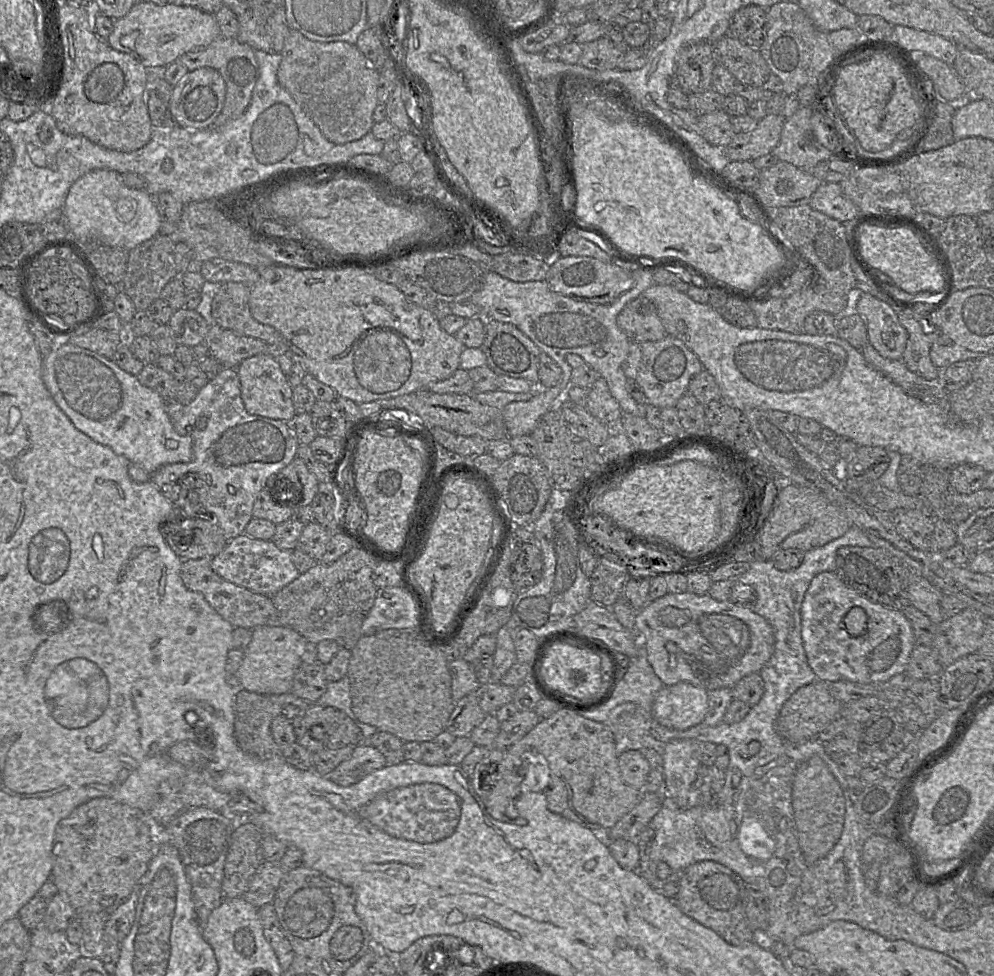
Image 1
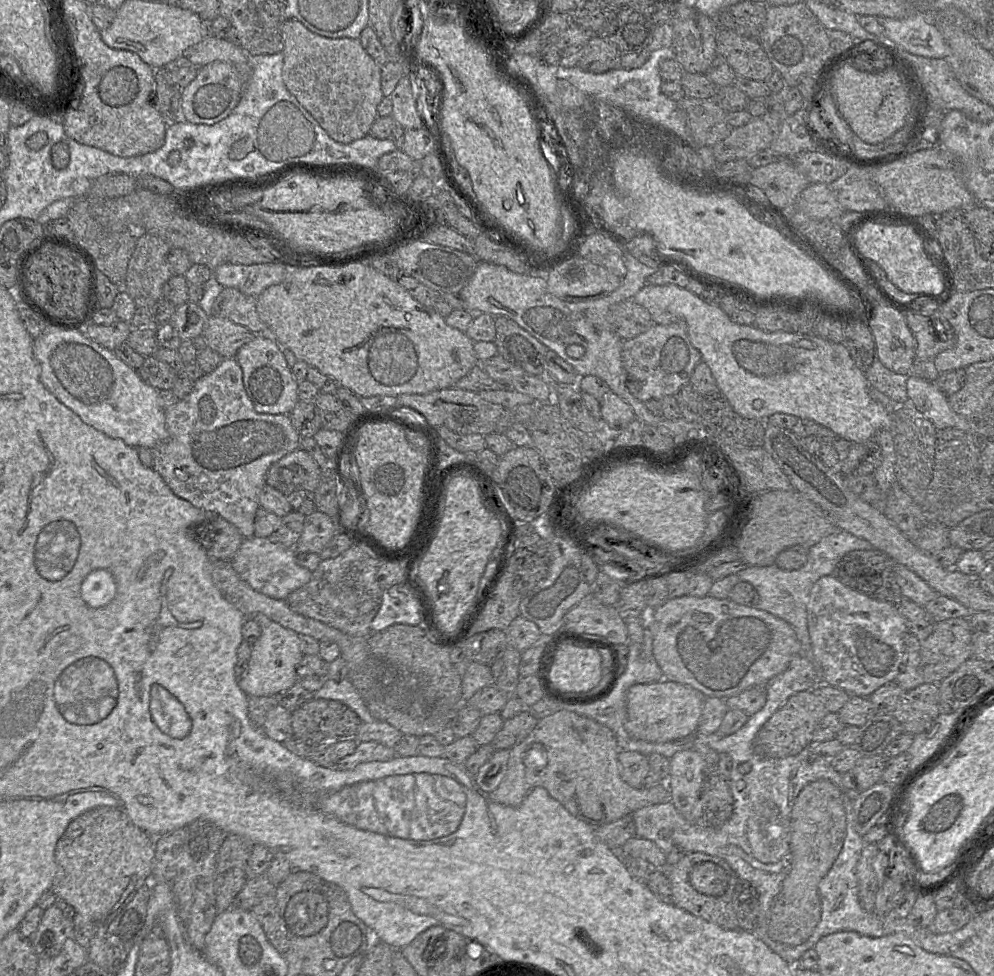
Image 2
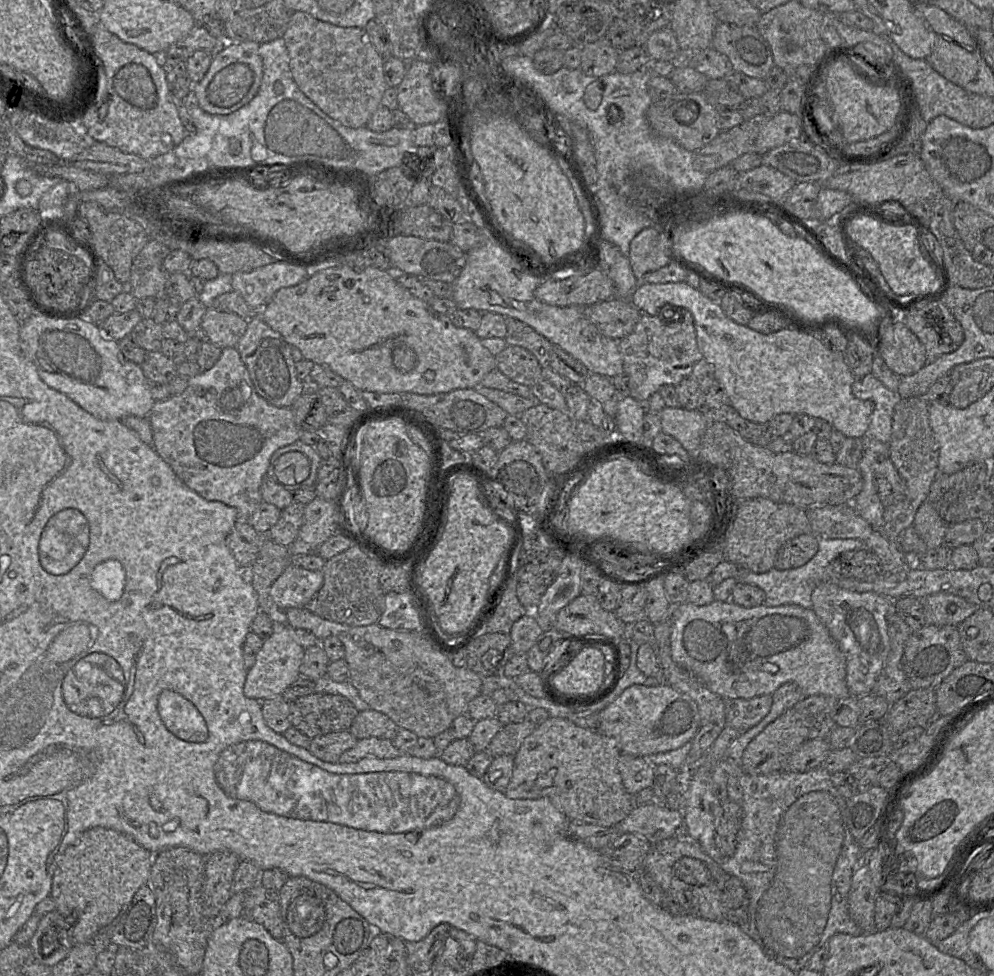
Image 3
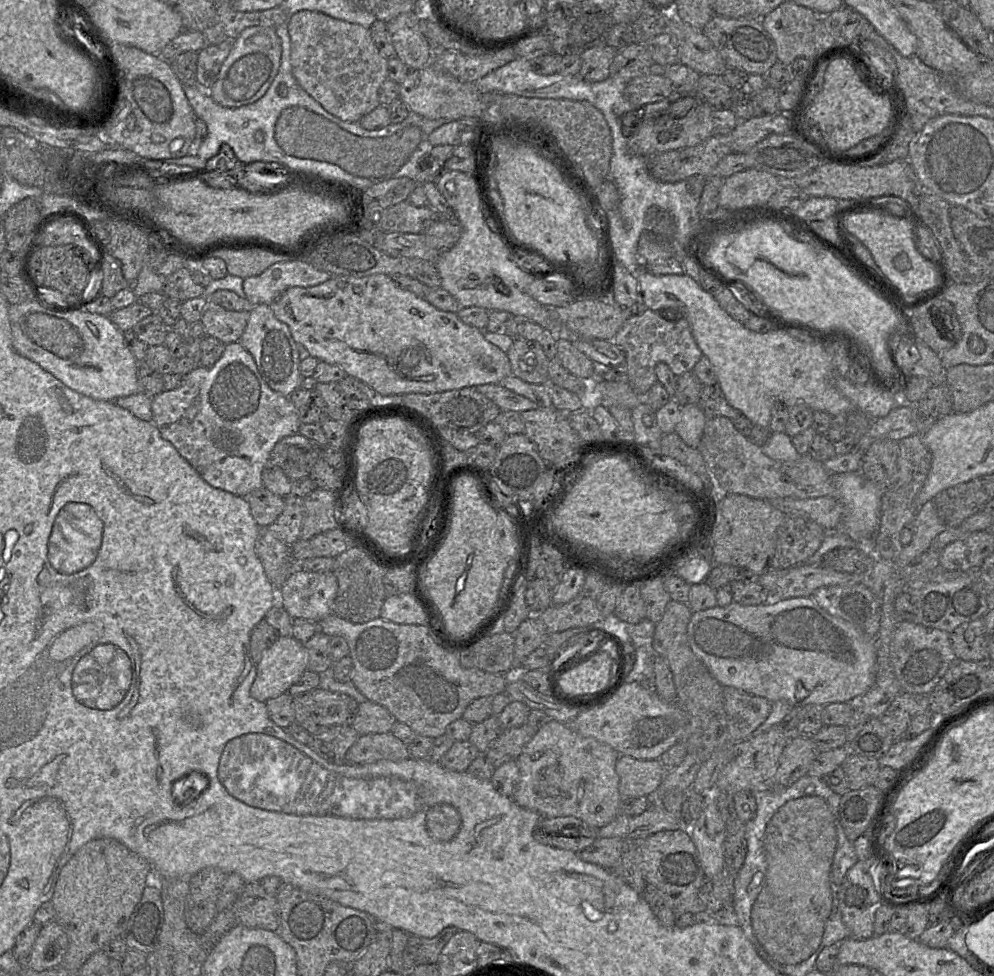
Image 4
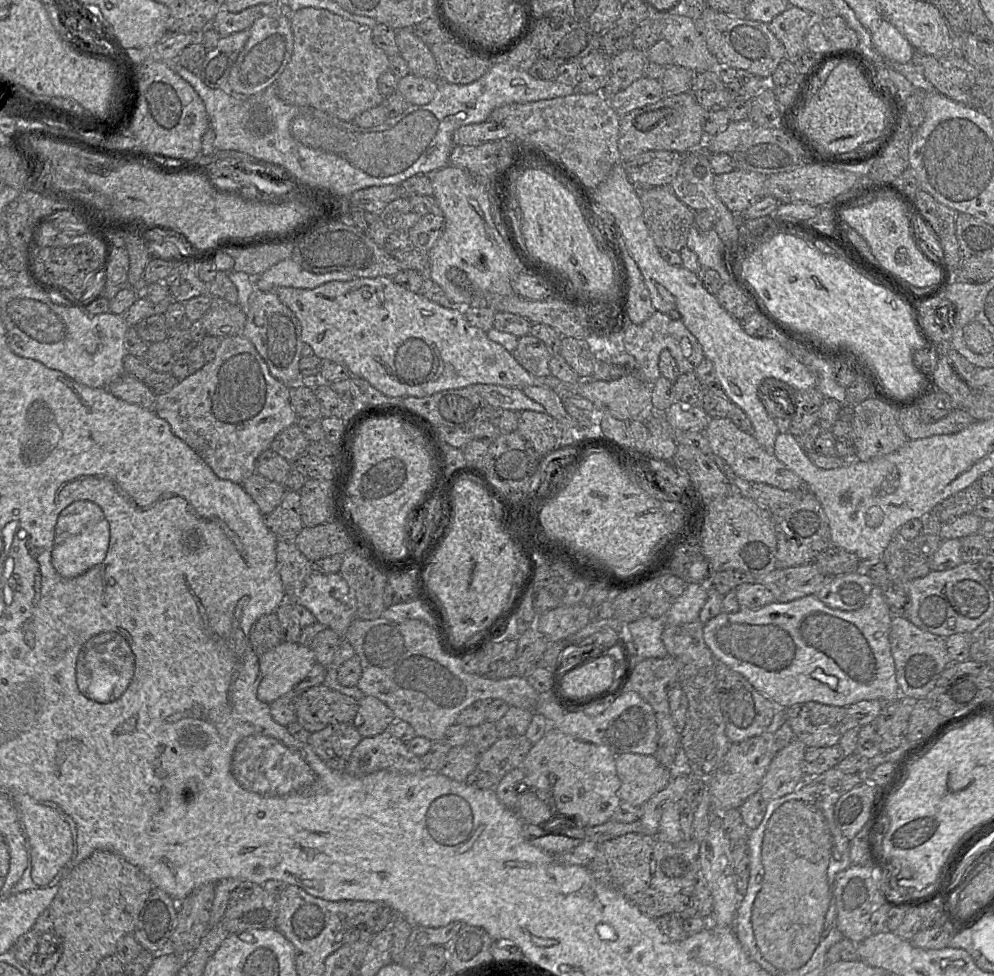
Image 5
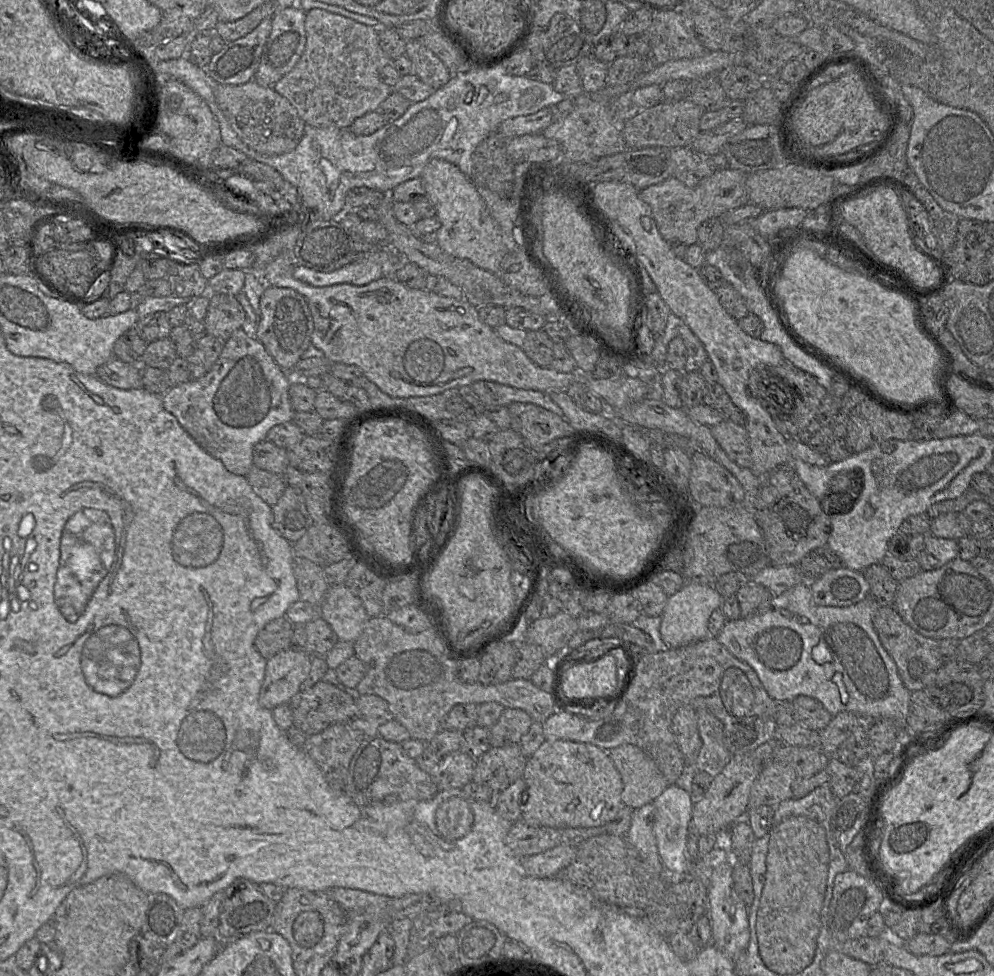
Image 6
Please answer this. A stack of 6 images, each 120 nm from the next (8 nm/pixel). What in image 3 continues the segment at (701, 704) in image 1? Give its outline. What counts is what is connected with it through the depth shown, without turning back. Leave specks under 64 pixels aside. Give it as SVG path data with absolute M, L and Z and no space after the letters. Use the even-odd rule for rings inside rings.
M634 684L626 688L599 713L597 731L614 739L622 754L648 757L675 750L691 742L700 727L700 715L695 701L668 685Z

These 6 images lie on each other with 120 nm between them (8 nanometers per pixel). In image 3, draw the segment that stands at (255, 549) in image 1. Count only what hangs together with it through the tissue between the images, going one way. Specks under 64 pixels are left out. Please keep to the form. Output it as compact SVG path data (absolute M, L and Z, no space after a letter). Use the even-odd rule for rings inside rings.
M289 564L267 591L267 598L279 610L304 608L323 584L321 570L307 570Z

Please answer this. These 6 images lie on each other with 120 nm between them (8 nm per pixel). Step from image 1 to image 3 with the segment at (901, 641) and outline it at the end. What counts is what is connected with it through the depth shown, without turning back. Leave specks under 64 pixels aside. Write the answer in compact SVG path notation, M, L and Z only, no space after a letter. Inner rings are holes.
M831 581L819 583L811 600L813 611L845 656L846 684L850 696L860 697L870 693L890 650L887 619L893 600L874 592L850 591Z

